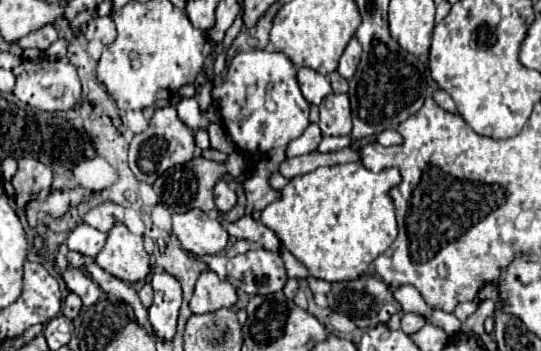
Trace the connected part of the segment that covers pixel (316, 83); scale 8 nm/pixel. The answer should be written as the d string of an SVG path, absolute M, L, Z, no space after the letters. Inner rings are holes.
M300 68L298 70L298 84L300 84L302 96L310 104L320 104L328 94L332 94L330 80L326 76L314 72L312 68Z

